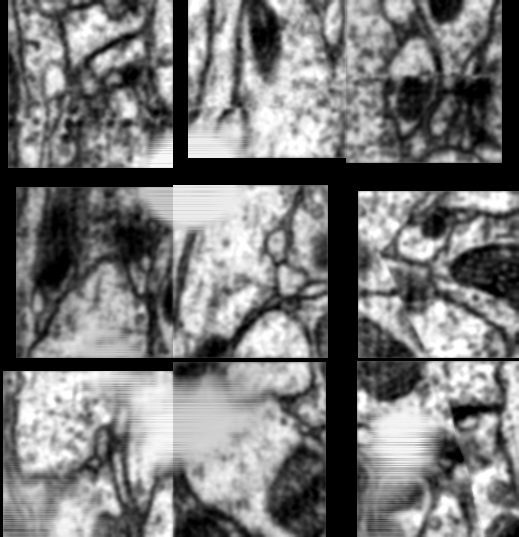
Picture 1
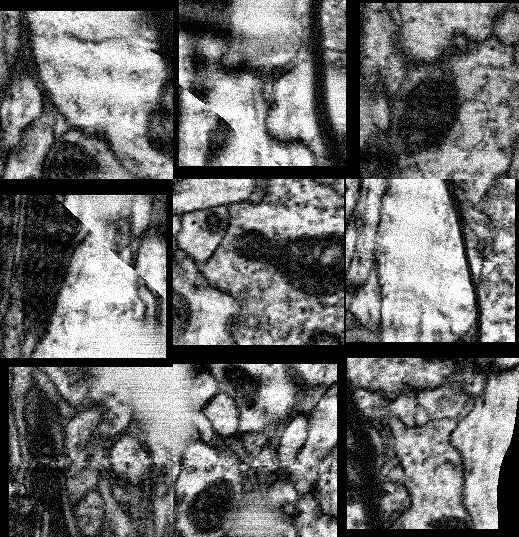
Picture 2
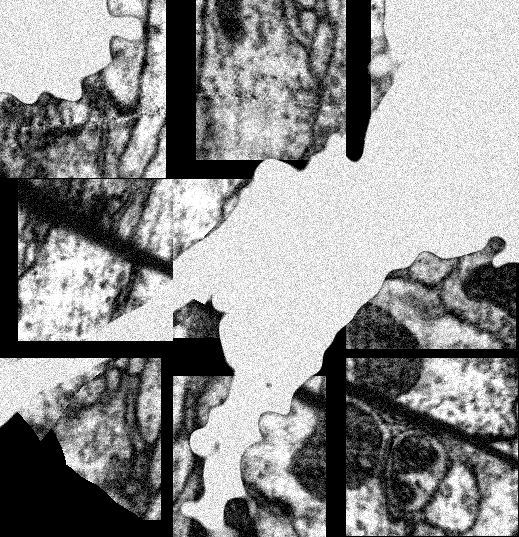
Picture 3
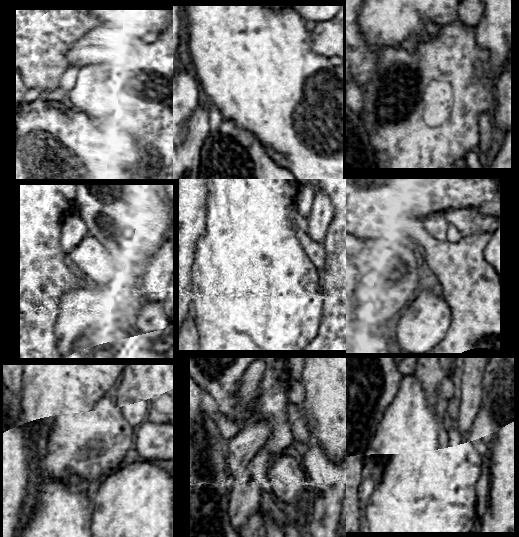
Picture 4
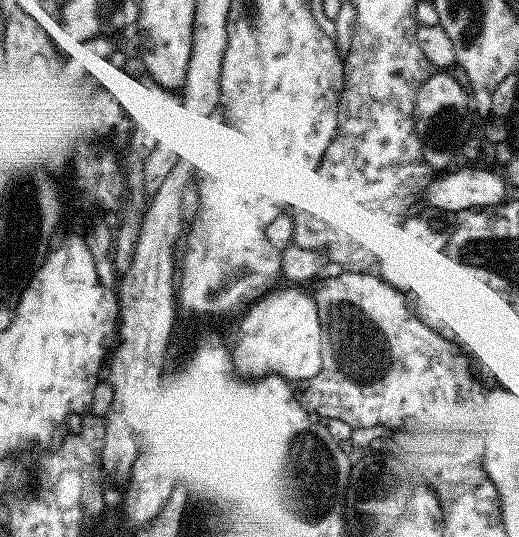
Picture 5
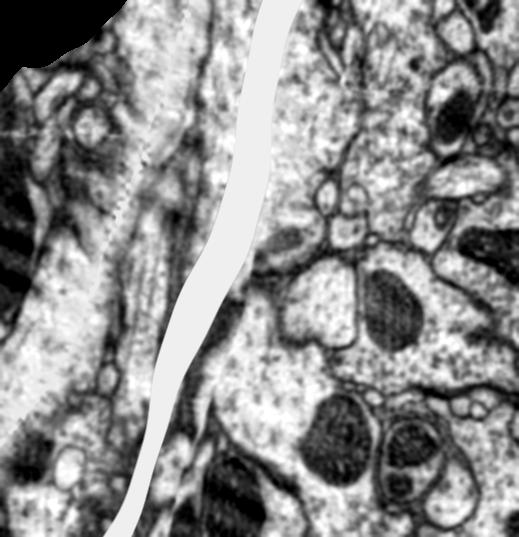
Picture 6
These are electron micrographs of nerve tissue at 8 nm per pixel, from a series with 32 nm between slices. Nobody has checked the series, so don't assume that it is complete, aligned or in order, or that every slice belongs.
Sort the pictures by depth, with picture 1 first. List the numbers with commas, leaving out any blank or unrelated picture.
1, 3, 5, 6, 4, 2

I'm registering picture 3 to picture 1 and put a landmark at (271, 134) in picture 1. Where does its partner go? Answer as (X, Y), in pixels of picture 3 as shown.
(238, 126)

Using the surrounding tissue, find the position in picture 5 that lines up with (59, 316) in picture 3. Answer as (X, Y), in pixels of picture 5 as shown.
(40, 376)

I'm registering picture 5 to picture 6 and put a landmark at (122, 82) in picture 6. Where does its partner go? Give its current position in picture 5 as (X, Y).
(145, 52)

